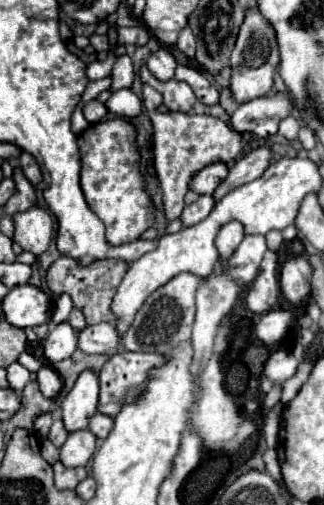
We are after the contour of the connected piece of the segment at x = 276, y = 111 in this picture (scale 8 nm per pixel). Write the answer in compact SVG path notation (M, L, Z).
M276 92L272 96L260 96L246 104L240 104L232 114L232 128L240 134L254 134L258 138L270 138L276 134L280 120L292 114L294 100L288 92Z

